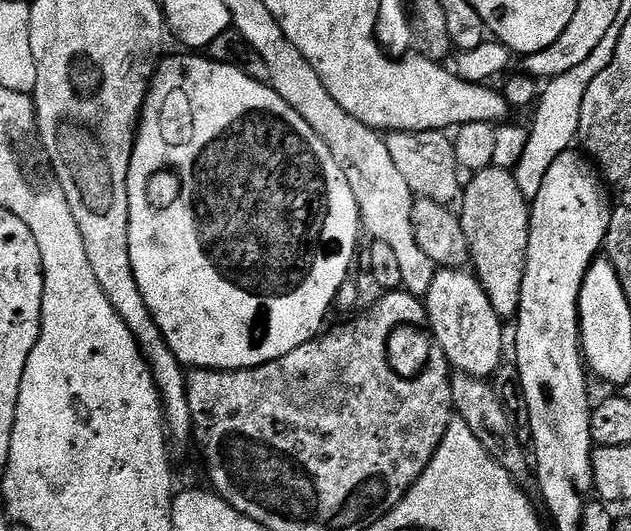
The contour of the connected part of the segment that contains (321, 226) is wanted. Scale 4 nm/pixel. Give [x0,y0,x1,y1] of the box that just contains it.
[128,55,362,369]

